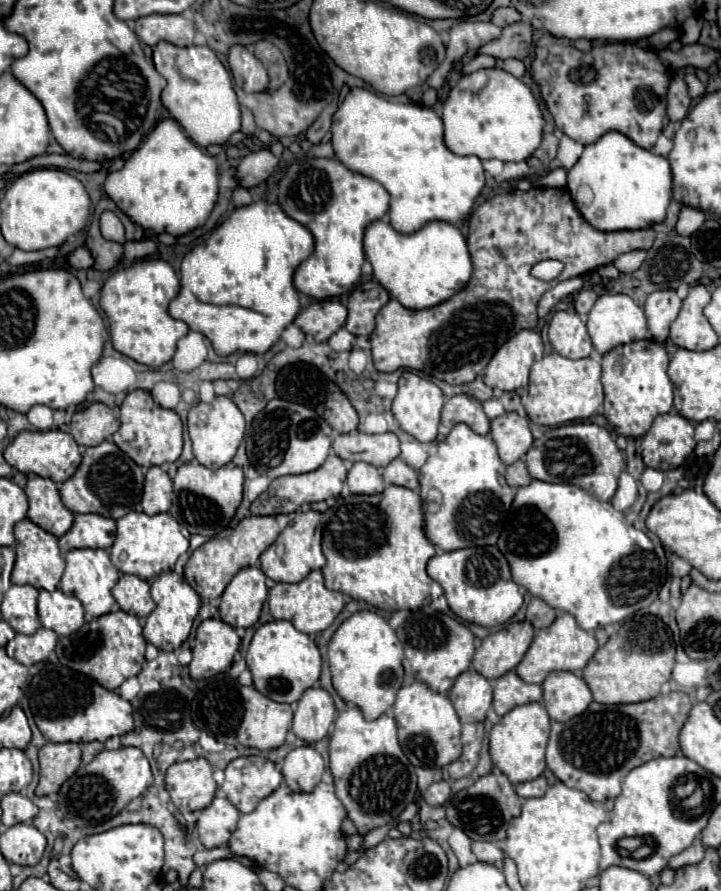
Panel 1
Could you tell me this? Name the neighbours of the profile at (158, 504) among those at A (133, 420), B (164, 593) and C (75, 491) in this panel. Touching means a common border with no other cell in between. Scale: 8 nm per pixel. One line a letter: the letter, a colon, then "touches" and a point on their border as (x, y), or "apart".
A: touches (153, 466)
B: apart
C: touches (142, 490)

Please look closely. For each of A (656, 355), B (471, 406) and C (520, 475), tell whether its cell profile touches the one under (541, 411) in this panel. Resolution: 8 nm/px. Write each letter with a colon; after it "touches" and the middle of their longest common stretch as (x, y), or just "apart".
A: touches (604, 399)
B: apart
C: apart

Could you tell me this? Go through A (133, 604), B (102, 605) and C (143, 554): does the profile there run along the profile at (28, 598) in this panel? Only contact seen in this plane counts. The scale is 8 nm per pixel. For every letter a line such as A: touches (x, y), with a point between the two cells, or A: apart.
A: apart
B: apart
C: apart

